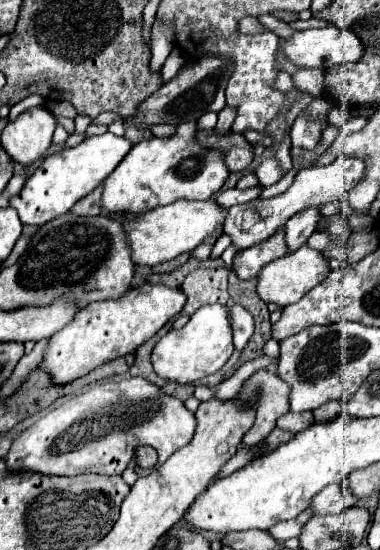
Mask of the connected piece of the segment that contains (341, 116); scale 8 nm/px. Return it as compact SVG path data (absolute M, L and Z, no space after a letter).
M334 105L334 107L330 109L330 117L328 117L328 119L330 119L332 125L344 127L344 123L350 119L350 113L348 113L348 109L344 109L344 107L340 107L340 105L338 105L338 107Z

